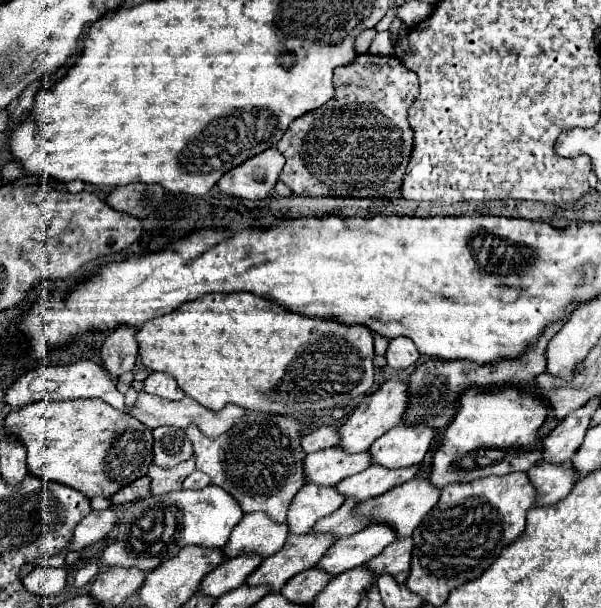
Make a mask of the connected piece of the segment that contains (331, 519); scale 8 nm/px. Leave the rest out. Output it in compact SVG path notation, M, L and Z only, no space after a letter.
M345 500L341 508L337 508L333 514L321 518L313 532L321 534L321 532L329 532L335 538L343 538L343 536L351 536L359 530L365 528L365 522L361 522L361 518L353 518L353 514L349 514L349 510L353 510L353 506L359 506L359 502L349 502Z

